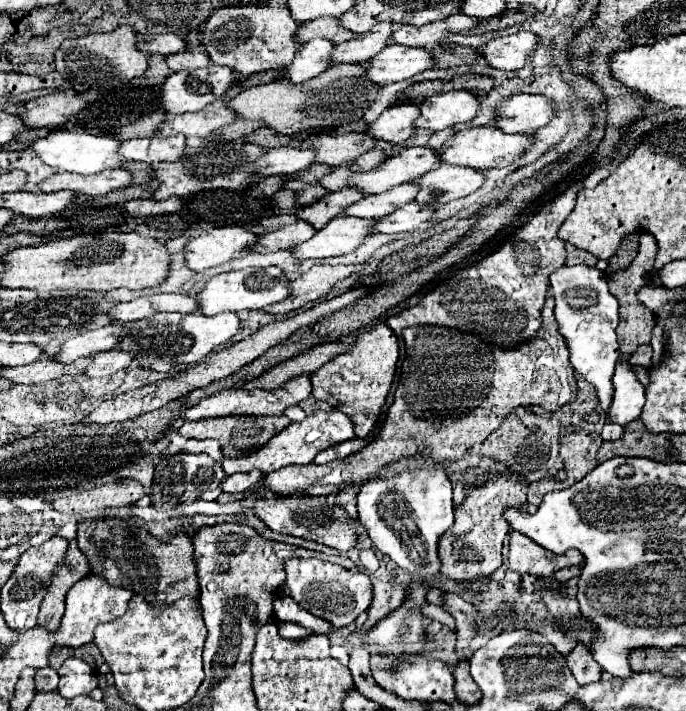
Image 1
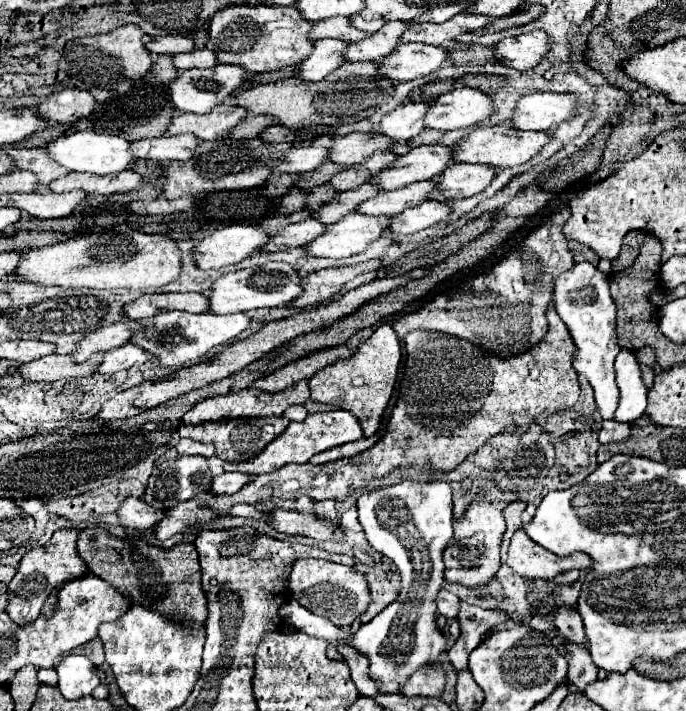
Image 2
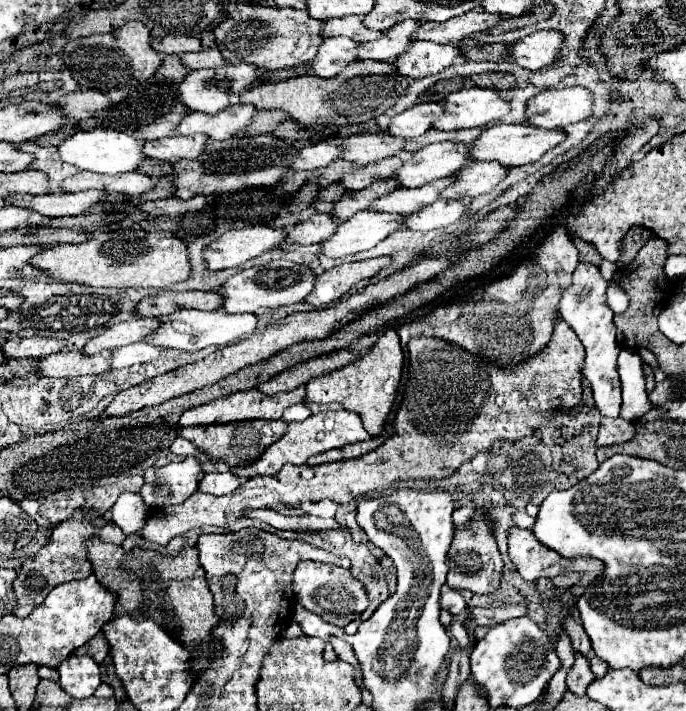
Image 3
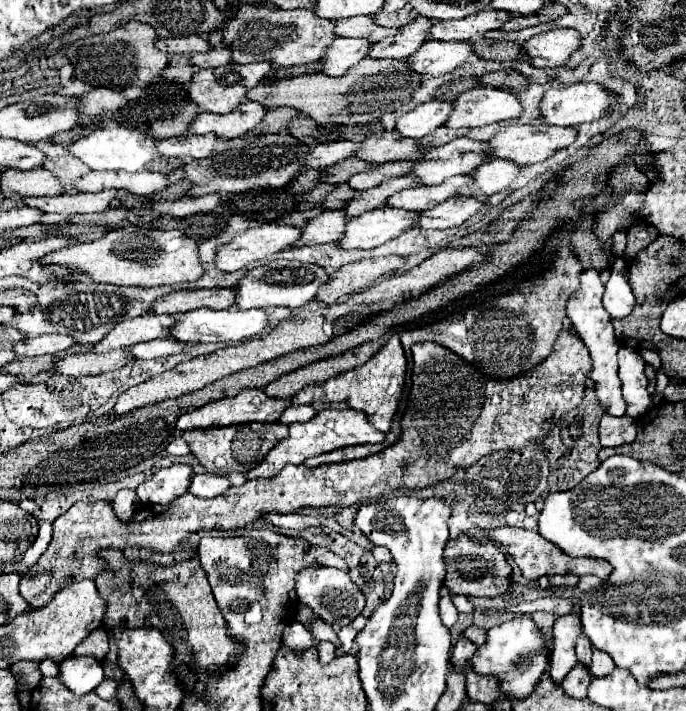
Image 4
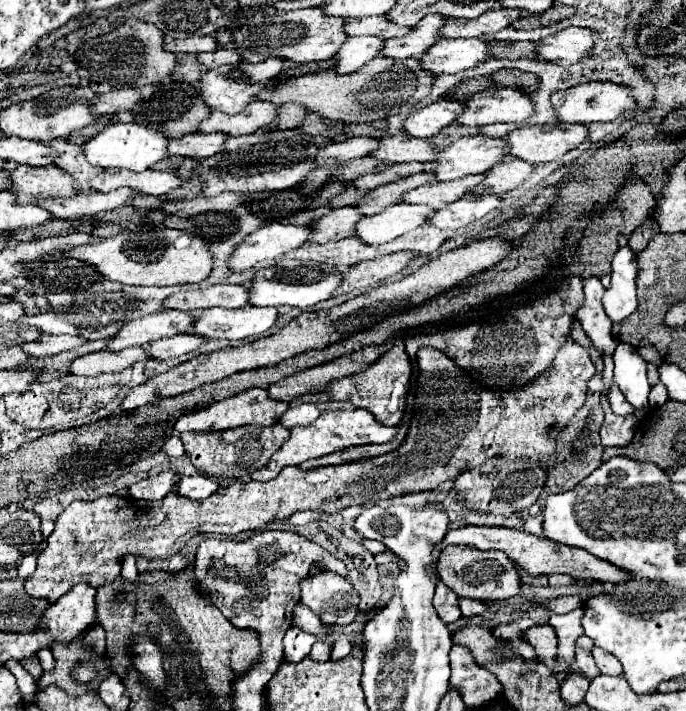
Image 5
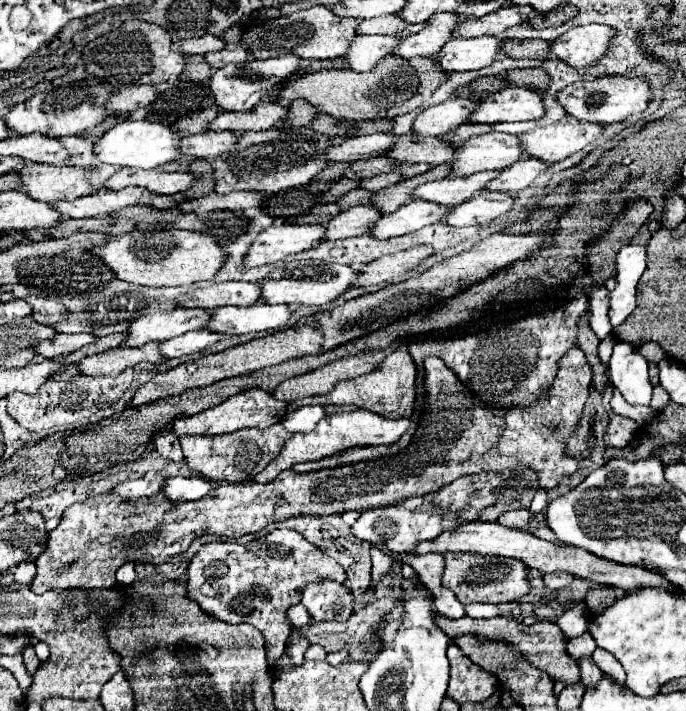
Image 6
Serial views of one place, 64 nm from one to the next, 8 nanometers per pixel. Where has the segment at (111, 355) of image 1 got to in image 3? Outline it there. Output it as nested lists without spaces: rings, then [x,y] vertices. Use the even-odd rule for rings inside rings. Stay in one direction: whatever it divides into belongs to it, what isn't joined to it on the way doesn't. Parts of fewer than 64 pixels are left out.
[[[136,342],[132,346],[116,350],[112,358],[112,368],[130,368],[132,364],[138,364],[138,362],[150,362],[164,352],[168,350],[156,348],[154,344],[148,344],[148,342]]]

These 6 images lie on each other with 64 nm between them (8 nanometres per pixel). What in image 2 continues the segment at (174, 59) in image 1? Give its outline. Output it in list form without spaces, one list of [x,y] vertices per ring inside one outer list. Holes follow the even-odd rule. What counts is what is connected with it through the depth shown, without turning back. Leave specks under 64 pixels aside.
[[[208,48],[174,56],[174,66],[182,68],[182,70],[188,70],[188,68],[214,68],[216,64],[218,64],[216,54]]]

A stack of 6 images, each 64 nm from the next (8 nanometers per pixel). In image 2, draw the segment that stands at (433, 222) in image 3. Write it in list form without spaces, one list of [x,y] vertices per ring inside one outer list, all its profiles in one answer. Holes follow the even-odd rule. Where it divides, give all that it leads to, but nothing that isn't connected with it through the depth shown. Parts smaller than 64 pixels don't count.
[[[428,200],[426,204],[418,204],[416,208],[408,208],[398,216],[390,218],[388,228],[396,234],[414,234],[426,228],[432,228],[438,222],[446,222],[452,216],[454,208],[450,202]]]

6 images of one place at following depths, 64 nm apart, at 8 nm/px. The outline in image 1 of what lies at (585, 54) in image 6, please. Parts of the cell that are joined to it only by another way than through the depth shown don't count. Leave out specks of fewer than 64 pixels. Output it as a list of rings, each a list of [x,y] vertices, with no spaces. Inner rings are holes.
[[[518,32],[492,40],[482,48],[486,62],[500,70],[520,70],[532,58],[538,46],[538,36],[532,32]]]

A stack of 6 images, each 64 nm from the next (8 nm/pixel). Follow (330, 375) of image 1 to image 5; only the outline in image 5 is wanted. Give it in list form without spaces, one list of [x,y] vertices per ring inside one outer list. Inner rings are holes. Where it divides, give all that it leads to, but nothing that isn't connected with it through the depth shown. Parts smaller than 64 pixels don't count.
[[[396,340],[396,344],[380,356],[372,366],[368,366],[364,372],[352,374],[348,378],[332,380],[332,384],[324,392],[310,392],[300,396],[300,404],[304,402],[316,402],[316,398],[322,402],[328,400],[340,400],[340,402],[352,402],[356,408],[364,408],[376,416],[386,426],[398,424],[404,418],[406,410],[406,396],[410,390],[410,376],[412,376],[412,364],[408,354],[404,352],[404,340]]]

